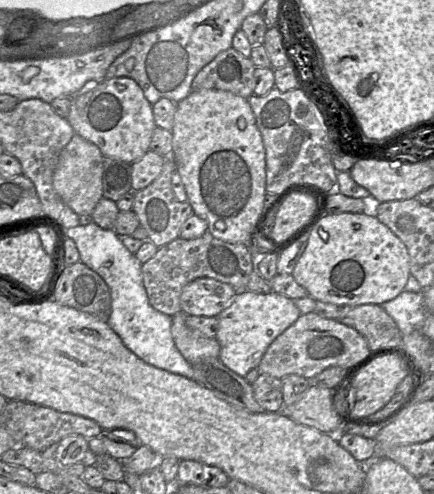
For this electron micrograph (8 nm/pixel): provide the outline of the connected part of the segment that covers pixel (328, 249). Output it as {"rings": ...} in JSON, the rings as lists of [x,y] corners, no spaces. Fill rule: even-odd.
{"rings":[[[373,214],[325,215],[309,233],[307,246],[292,276],[316,301],[338,306],[382,304],[398,296],[410,275],[405,244]]]}

